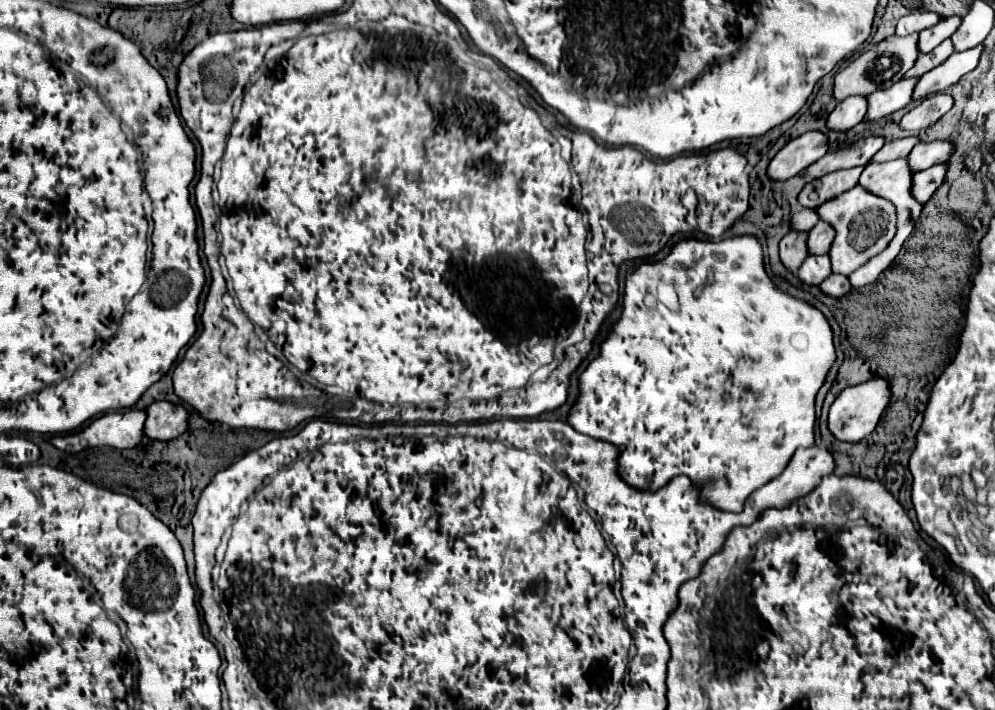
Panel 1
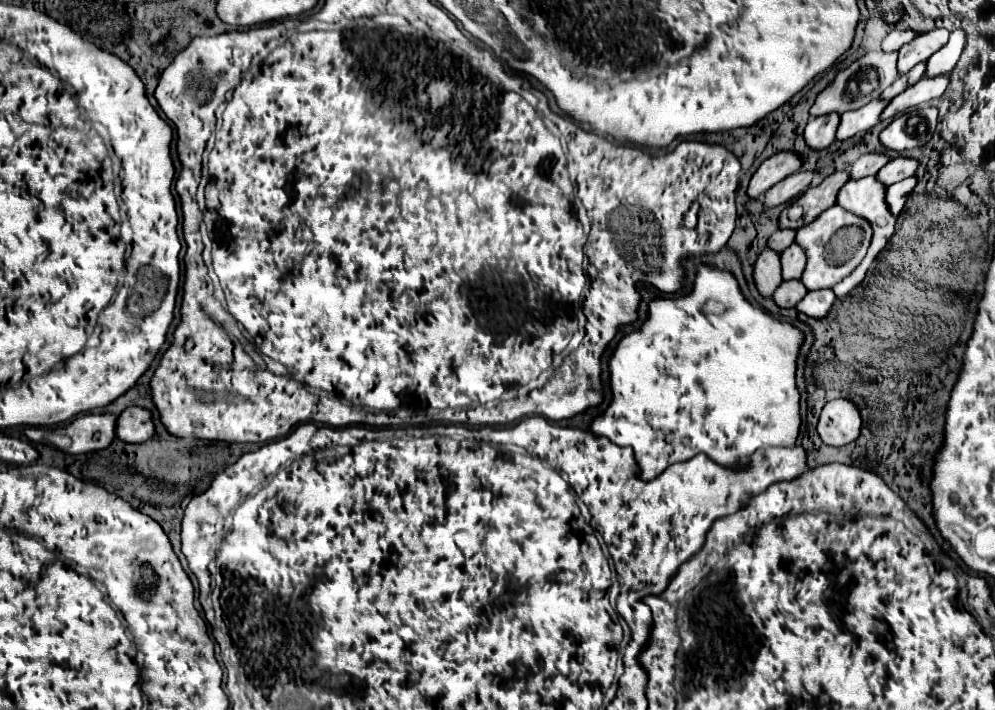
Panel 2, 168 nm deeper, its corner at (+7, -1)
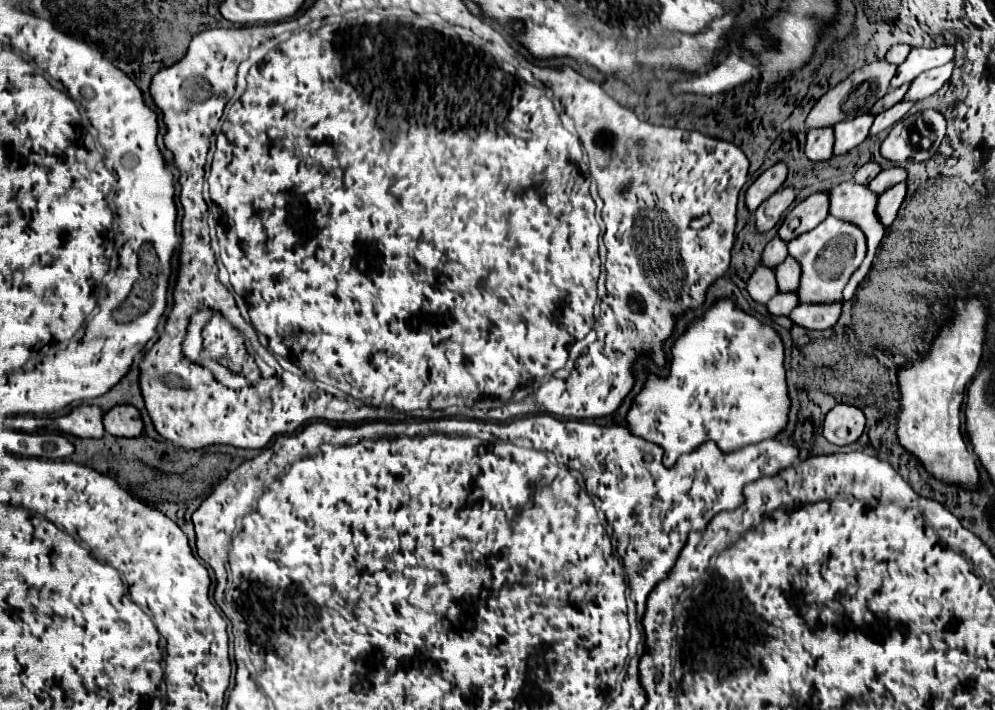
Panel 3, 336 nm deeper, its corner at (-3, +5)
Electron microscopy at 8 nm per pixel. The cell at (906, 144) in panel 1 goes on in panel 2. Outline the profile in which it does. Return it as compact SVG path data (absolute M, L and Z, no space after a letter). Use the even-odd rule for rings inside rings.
M864 154L860 156L852 168L850 168L850 178L866 178L866 176L876 176L878 170L888 162L888 156L884 154Z

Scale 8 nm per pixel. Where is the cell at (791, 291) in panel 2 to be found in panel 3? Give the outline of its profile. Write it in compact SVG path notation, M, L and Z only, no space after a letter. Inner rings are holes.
M788 292L788 294L776 294L770 302L768 302L768 310L772 312L772 314L784 314L784 316L788 316L794 308L798 306L798 298L796 298L796 292Z

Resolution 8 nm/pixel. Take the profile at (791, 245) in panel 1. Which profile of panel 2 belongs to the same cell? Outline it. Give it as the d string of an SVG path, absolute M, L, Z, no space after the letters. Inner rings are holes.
M766 248L756 260L752 276L754 276L754 284L756 284L758 292L764 298L770 298L774 294L774 290L782 282L782 276L780 276L780 254L778 252L770 252Z

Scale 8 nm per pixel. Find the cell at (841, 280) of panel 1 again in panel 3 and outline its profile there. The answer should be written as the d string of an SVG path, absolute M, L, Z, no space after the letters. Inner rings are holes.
M824 302L824 304L798 304L790 318L792 322L808 328L808 330L826 330L832 328L842 312L840 302Z

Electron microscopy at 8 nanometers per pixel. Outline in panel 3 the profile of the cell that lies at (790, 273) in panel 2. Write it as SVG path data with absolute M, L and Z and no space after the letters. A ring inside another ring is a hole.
M786 256L786 260L780 262L780 266L776 266L776 280L780 290L798 290L800 262L796 262L796 258L792 256Z

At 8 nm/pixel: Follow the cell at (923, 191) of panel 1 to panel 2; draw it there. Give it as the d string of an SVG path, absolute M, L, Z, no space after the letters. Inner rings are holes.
M910 176L910 178L900 180L898 184L892 184L892 186L886 188L886 204L888 204L888 210L890 210L894 216L898 216L898 214L902 212L904 202L906 202L908 194L912 192L914 184L916 184L916 178Z

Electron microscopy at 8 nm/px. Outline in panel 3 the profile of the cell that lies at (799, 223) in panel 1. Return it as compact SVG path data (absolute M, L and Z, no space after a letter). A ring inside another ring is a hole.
M772 238L768 242L768 246L764 248L764 254L762 254L762 264L764 266L770 266L770 268L776 268L784 258L788 256L788 244L782 240L782 238Z

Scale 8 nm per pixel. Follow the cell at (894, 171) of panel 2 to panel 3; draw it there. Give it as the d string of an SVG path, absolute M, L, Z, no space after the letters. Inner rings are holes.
M894 166L894 168L886 168L886 170L882 170L868 186L870 186L870 190L872 192L876 192L876 194L882 194L884 190L888 190L890 186L894 186L896 182L902 182L902 180L906 180L906 176L908 176L908 172L904 170L904 168L900 168L900 166Z

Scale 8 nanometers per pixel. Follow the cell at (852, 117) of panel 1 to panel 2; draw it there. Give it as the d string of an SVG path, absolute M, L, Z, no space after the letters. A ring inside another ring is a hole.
M826 114L820 118L812 118L806 124L804 130L804 140L812 150L824 150L834 142L834 130L838 128L838 114Z

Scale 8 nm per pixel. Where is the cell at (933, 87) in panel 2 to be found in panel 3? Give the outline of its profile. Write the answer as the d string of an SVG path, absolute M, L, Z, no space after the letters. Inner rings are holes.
M898 102L898 104L894 104L892 108L880 112L880 114L874 118L874 124L872 124L872 128L870 128L870 136L876 136L876 134L880 134L882 130L890 128L892 124L896 124L898 120L902 120L902 116L904 116L912 106L914 106L914 102Z

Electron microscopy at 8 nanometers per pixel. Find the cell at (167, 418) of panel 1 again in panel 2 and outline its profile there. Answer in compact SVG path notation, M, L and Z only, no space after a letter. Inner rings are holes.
M132 406L118 416L116 438L122 442L144 442L150 436L154 436L154 424L148 410Z

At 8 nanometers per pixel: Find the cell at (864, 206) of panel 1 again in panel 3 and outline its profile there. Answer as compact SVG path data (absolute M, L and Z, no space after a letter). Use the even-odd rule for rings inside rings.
M828 216L814 230L804 232L800 234L800 238L788 242L788 252L802 266L802 278L798 288L800 302L840 302L848 278L866 256L866 238L864 232L856 228L856 224ZM822 250L824 250L824 270L822 270Z

